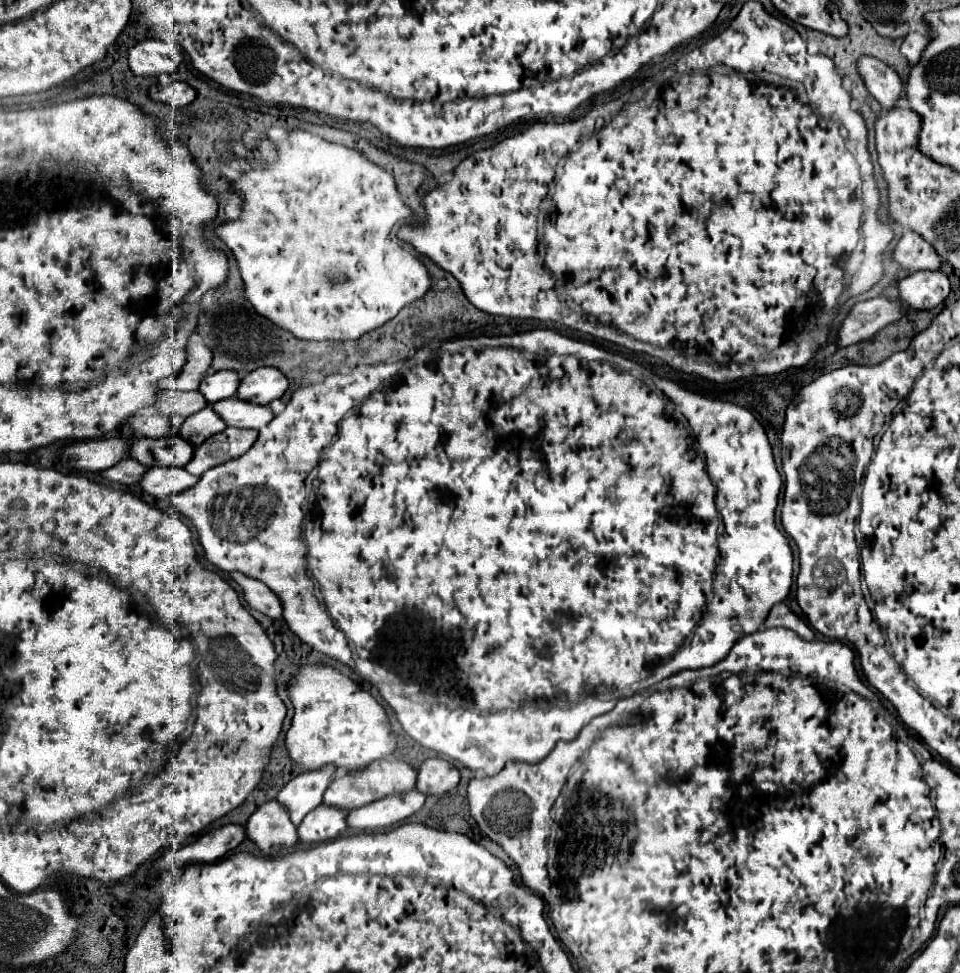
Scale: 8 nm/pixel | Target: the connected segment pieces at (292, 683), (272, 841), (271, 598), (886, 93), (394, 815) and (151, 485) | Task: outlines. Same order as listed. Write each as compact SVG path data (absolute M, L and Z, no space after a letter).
M305 666L299 670L297 676L289 680L289 696L295 706L293 724L285 736L285 748L289 756L299 762L303 770L317 770L325 764L333 764L337 768L357 770L365 768L373 760L381 760L383 756L395 750L395 738L391 736L391 726L383 706L357 682L347 678L345 674L333 668L319 668L319 666Z
M269 800L247 822L247 836L263 854L277 854L297 844L297 826L279 800Z
M239 572L237 574L231 574L231 576L243 588L245 600L247 600L247 604L253 610L257 610L257 612L261 612L261 614L265 614L269 618L275 618L275 620L279 620L283 616L281 602L277 600L277 596L267 586L263 586L259 580L247 578L247 576L239 574Z
M863 58L859 60L859 74L871 92L871 96L883 106L883 108L895 108L897 100L903 94L903 82L897 76L893 68L883 64L881 60Z
M417 788L403 792L403 794L391 794L381 800L375 800L359 810L349 812L347 824L353 830L381 830L389 828L397 822L403 822L411 814L415 814L425 802L425 794Z
M155 466L147 470L147 476L143 476L143 490L149 492L155 498L169 500L173 494L183 492L199 482L199 476L189 474L185 468L165 468Z

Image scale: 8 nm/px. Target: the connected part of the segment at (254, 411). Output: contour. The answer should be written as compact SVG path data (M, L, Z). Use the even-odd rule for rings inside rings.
M239 398L221 400L219 404L211 404L211 406L215 408L215 412L219 412L219 416L223 416L227 426L235 426L235 428L261 430L275 416L271 406L259 406Z

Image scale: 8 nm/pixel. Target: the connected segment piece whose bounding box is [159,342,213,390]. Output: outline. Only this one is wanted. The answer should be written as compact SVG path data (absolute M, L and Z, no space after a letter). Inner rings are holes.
M195 342L187 346L187 364L175 376L163 380L159 386L163 390L197 390L205 372L213 362L213 352L203 344Z

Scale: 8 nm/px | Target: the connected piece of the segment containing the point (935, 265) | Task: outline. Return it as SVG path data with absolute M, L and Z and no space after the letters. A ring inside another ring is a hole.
M907 230L903 234L903 238L899 240L897 248L893 250L893 258L901 266L909 268L911 272L917 272L917 270L939 270L941 264L943 264L941 256L935 252L935 248L923 236L919 236L913 230Z

